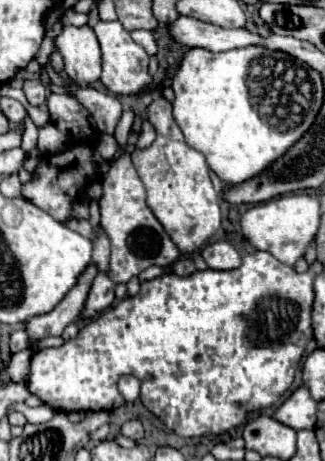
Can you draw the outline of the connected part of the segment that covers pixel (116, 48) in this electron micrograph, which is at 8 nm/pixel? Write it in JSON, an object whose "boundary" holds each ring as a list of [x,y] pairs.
{"boundary":[[[116,20],[116,22],[98,22],[94,26],[94,32],[98,36],[100,48],[102,48],[102,84],[114,92],[114,94],[122,94],[122,96],[130,96],[130,94],[138,94],[144,90],[146,84],[150,84],[152,76],[148,74],[148,54],[142,46],[138,46],[130,32],[124,30],[124,26]]]}

